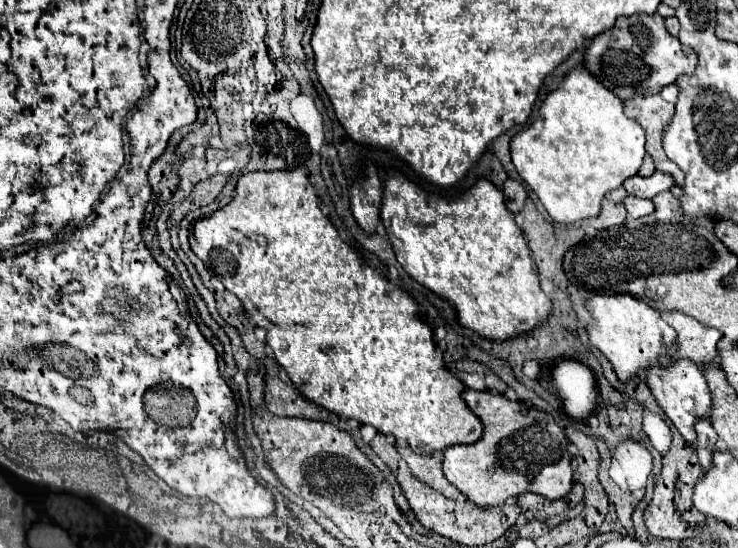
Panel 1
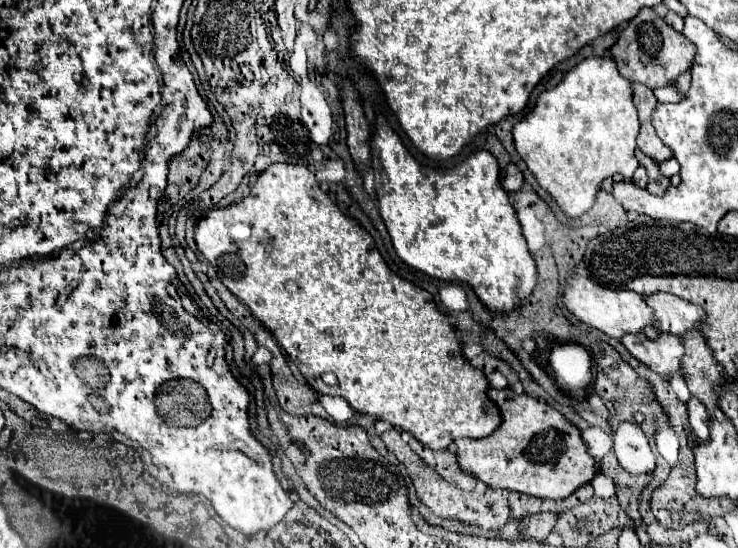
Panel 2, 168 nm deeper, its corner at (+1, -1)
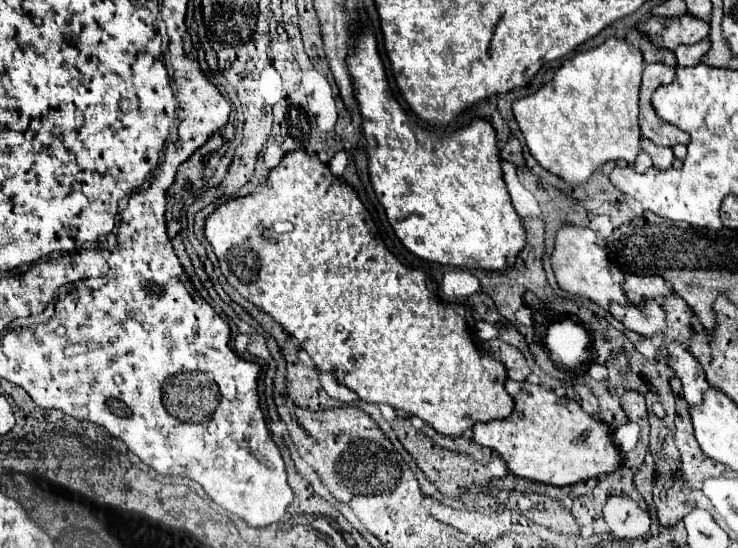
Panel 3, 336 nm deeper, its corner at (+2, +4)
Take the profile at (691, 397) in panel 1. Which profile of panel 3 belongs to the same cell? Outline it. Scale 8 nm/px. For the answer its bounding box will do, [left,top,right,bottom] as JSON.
[610,301,664,337]

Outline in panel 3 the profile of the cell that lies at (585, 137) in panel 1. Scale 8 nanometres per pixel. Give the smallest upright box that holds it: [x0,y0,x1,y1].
[512,37,642,185]

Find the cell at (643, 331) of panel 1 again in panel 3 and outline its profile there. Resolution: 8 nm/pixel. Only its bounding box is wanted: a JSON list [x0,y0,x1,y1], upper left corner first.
[552,225,628,309]

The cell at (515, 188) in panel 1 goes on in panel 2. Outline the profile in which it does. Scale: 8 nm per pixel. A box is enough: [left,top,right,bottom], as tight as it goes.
[501,164,523,194]

